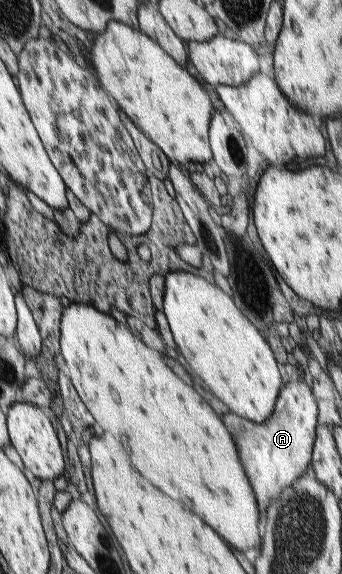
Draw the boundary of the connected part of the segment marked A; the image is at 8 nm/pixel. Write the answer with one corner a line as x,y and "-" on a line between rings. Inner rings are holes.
292,377
287,380
284,388
279,390
272,414
263,423
253,423
228,412
222,415
222,424
226,426
232,442
236,444
239,461
258,504
258,512
265,512
267,506
276,500
284,489
291,487
306,472
310,472
312,440
315,440
315,432
318,429
317,404
314,404
312,394
302,380
295,380

